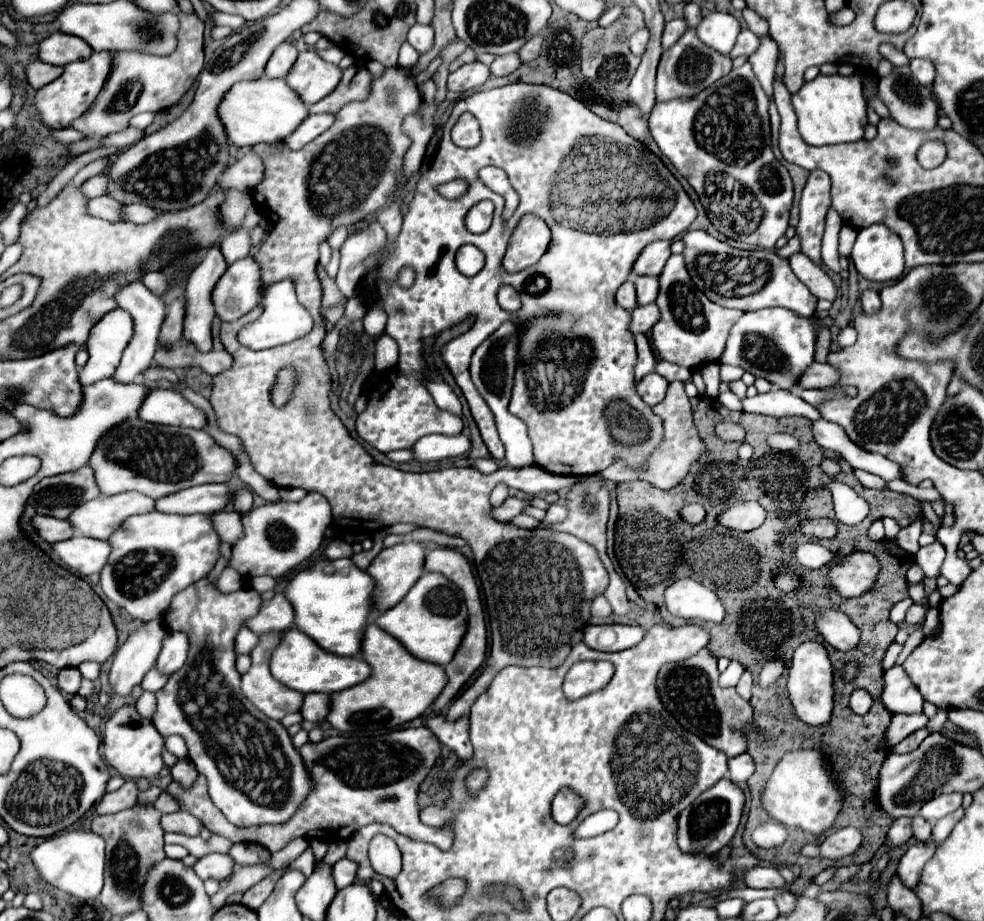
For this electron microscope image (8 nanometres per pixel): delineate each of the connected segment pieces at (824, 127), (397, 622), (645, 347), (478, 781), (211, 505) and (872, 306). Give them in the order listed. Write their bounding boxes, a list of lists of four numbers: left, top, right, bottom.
[[792,71,868,146],[376,572,468,666],[634,334,656,382],[465,769,488,795],[156,484,230,514],[860,290,880,314]]

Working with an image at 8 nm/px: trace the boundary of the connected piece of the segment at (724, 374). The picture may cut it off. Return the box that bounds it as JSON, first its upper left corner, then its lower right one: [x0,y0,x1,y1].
[720,364,744,382]

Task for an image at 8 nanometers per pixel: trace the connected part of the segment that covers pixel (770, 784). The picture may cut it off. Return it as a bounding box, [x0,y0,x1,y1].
[762,748,844,836]

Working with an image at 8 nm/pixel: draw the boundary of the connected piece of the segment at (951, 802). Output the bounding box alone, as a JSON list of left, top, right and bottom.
[920,792,962,822]

